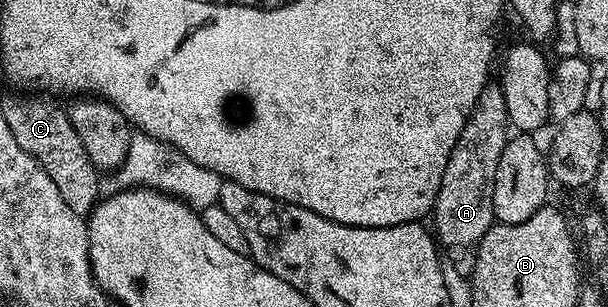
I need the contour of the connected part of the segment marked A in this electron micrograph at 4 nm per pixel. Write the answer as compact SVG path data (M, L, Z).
M486 85L479 96L447 160L447 168L443 168L443 180L439 184L437 199L431 211L432 229L436 241L442 247L450 246L453 250L461 250L464 246L476 247L495 224L495 172L499 169L499 156L503 156L503 148L511 137L511 110L507 105L506 91L504 94L499 87L493 85Z

